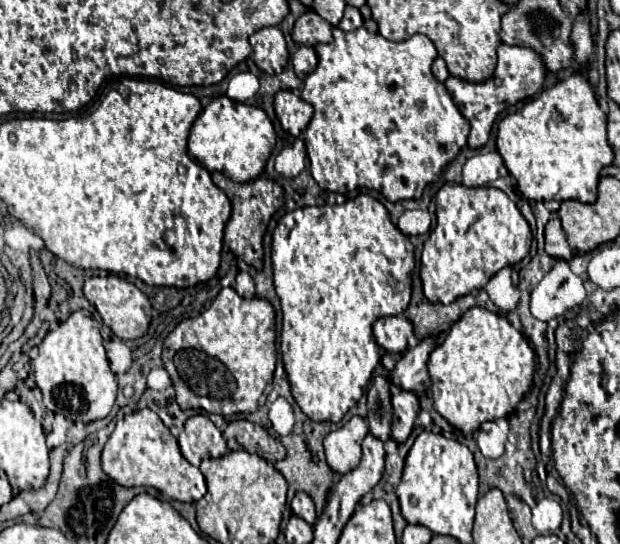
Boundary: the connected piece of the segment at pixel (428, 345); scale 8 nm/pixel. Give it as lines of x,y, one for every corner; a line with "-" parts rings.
426,337
416,347
408,349
396,361
396,367
390,373
390,381
404,391
412,391
418,395
426,393
432,385
426,363
428,363
428,355
434,347
436,347
436,337

